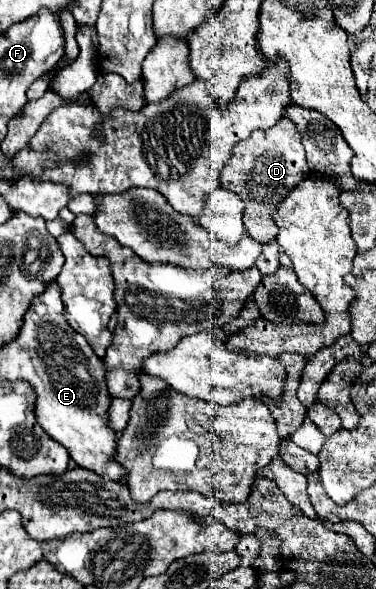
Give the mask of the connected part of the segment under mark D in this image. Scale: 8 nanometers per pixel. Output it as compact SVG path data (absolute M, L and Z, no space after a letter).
M281 116L273 128L255 130L247 140L239 142L233 148L233 156L229 158L229 162L221 172L221 186L241 196L241 200L247 204L243 216L247 234L253 240L267 244L275 240L279 232L273 214L277 212L283 198L307 176L307 172L309 168L307 168L301 136L295 124L289 118Z

